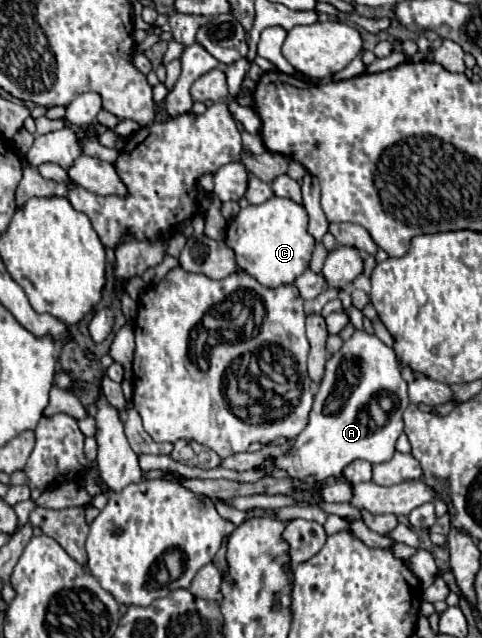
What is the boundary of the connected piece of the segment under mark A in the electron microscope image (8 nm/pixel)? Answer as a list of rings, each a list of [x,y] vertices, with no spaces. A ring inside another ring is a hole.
[[[356,329],[352,337],[344,341],[342,347],[326,361],[324,377],[318,385],[318,393],[314,397],[314,405],[308,415],[308,425],[300,431],[300,435],[294,439],[294,445],[286,453],[272,459],[272,463],[270,459],[264,461],[258,469],[264,473],[270,473],[270,469],[282,469],[290,477],[314,483],[316,479],[324,481],[326,477],[342,477],[342,469],[358,457],[370,463],[390,461],[396,451],[394,443],[404,429],[402,413],[406,411],[408,403],[410,401],[406,393],[406,381],[400,375],[394,351],[388,345],[384,345],[376,335],[364,329]]]

